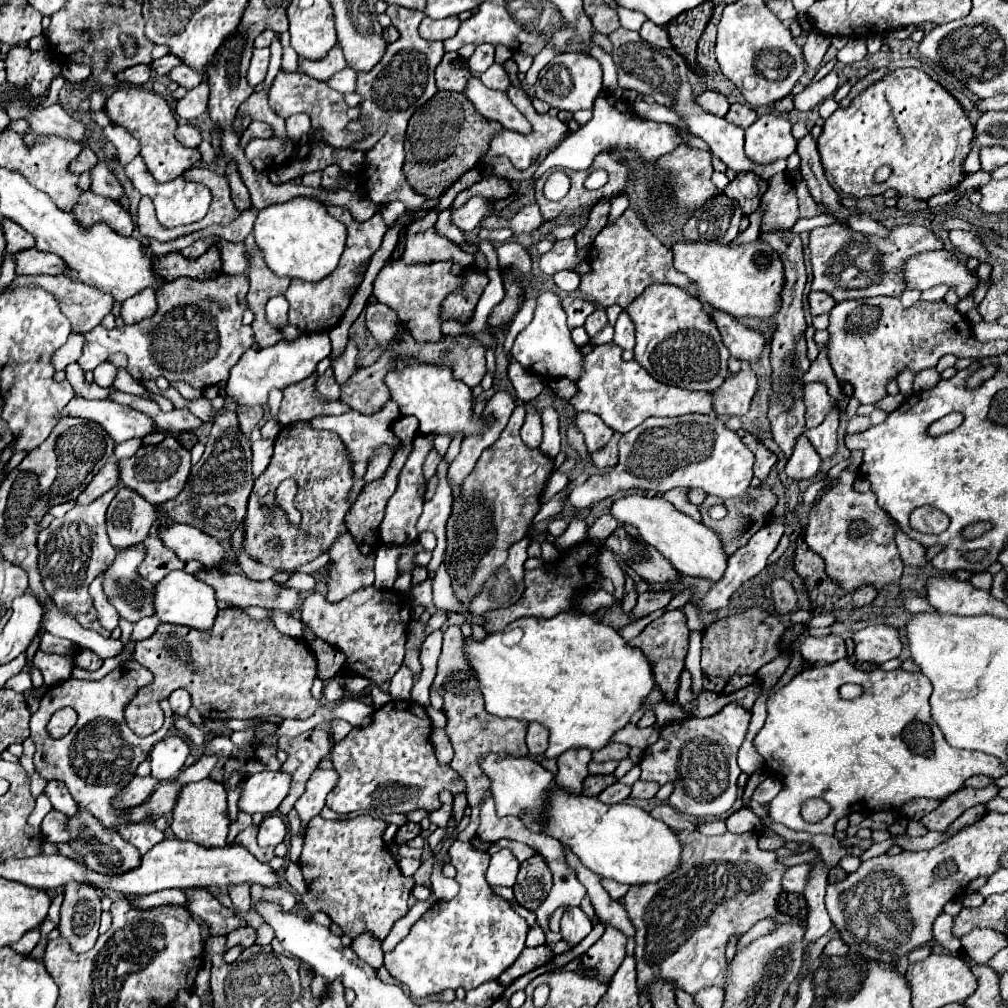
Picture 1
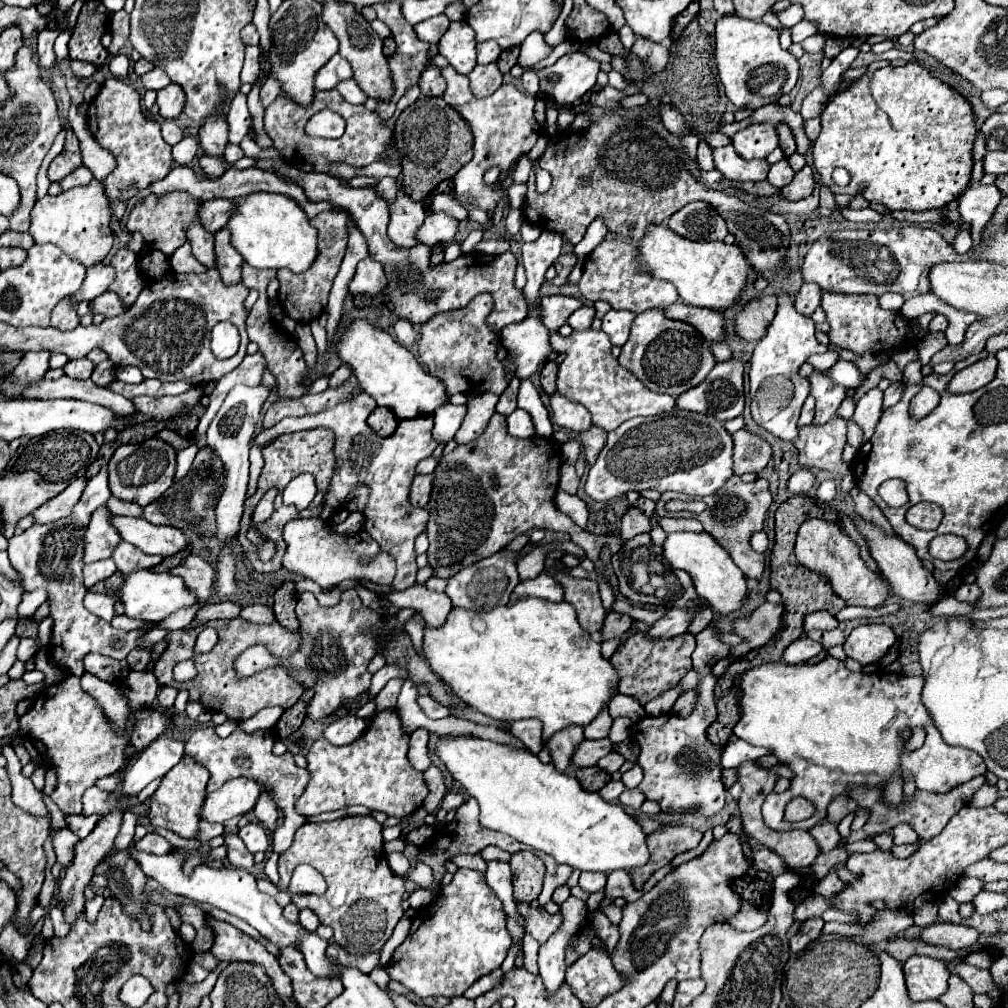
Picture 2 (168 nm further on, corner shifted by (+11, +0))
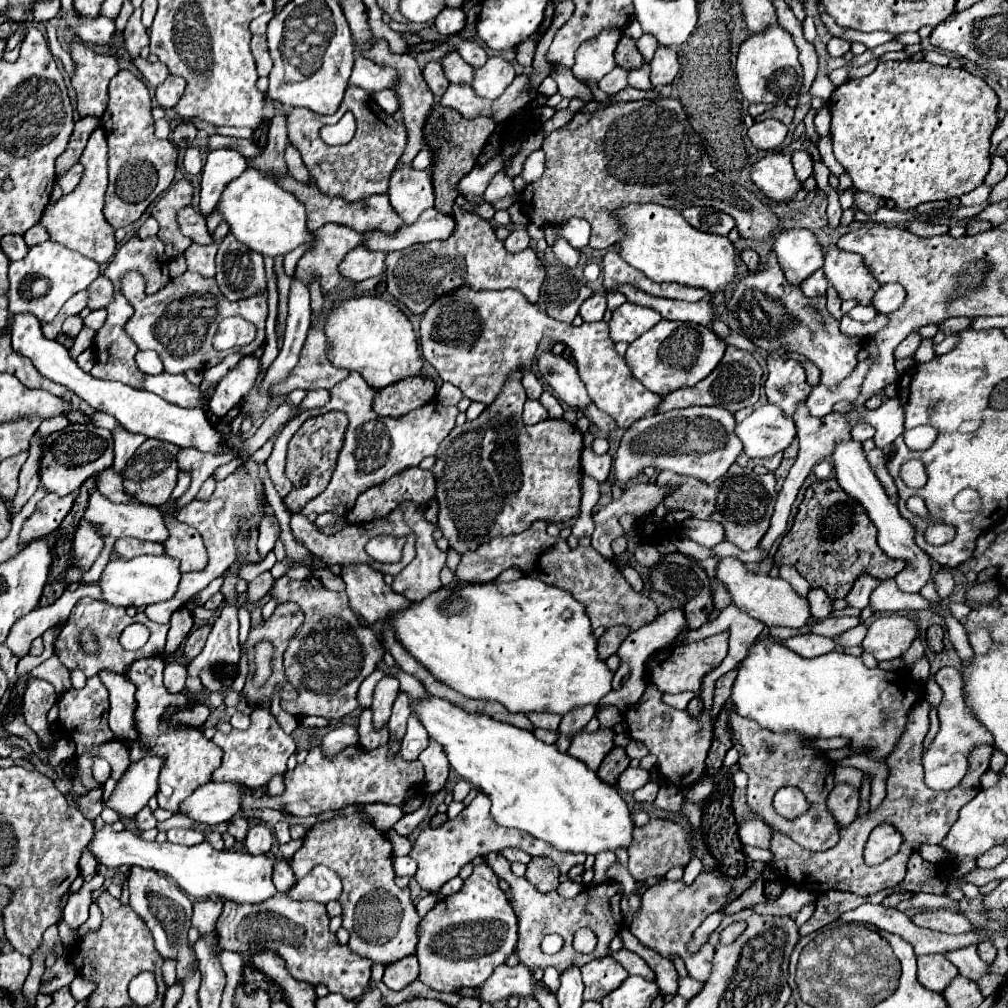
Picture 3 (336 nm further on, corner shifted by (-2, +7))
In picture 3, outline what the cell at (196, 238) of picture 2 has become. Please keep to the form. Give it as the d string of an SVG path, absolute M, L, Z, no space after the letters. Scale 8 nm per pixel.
M192 207L182 209L182 213L178 213L178 223L180 223L182 233L186 237L190 237L194 243L200 243L200 245L214 243L214 237L210 235L210 231L206 227L206 217L202 213L194 211Z

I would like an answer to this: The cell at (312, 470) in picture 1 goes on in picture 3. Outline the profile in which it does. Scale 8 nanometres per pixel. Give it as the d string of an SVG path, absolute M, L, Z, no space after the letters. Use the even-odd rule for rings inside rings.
M330 411L326 415L318 415L318 417L308 419L294 433L294 437L290 439L290 443L288 443L288 455L286 455L286 477L294 483L294 489L282 501L284 501L286 509L292 515L300 513L300 509L310 499L314 499L316 495L320 495L328 487L330 477L334 473L334 467L336 467L336 461L338 461L338 453L340 453L342 443L344 443L346 427L348 427L346 413L342 413L342 411ZM302 479L308 479L306 487L300 485Z

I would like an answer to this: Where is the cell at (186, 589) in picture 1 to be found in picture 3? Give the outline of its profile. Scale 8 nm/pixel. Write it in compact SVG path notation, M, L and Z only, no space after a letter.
M140 555L130 561L110 561L100 577L100 589L102 589L102 601L110 605L134 605L134 607L148 607L154 603L170 601L180 583L180 565L178 561L170 559L168 555L154 557L154 555Z

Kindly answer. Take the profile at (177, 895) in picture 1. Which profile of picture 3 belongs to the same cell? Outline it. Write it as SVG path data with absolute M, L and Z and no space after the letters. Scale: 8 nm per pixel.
M276 893L262 905L238 905L232 901L224 903L224 909L216 921L218 943L222 949L236 953L254 951L276 951L286 961L286 969L298 981L310 985L326 985L330 993L340 993L348 999L358 999L362 989L368 987L372 961L360 957L350 947L342 947L336 935L329 931L330 918L322 903L316 901L292 901L284 893Z

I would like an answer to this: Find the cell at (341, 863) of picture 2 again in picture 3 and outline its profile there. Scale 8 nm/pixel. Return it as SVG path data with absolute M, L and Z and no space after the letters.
M362 813L338 815L330 821L316 823L308 829L302 847L290 859L296 877L306 875L314 865L326 865L340 875L342 893L338 903L342 905L342 927L350 933L348 947L354 953L384 965L416 951L416 927L420 921L414 903L410 901L410 889L394 883L396 875L392 859L392 843L386 839L384 831Z

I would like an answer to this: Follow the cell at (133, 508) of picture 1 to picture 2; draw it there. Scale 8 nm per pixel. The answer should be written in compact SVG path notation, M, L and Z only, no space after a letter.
M101 506L93 512L85 532L85 564L111 558L115 546L121 542L117 530L109 524L111 512Z

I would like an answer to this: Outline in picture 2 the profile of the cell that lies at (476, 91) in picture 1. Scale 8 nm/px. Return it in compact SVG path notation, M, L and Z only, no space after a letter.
M445 66L441 68L441 76L445 78L447 82L447 88L443 92L443 100L449 104L449 106L459 106L459 104L465 104L473 98L471 90L469 90L469 80L467 76L463 74L457 74L451 66Z

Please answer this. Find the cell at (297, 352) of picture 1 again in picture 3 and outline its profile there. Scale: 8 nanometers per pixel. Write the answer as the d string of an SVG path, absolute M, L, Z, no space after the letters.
M246 355L238 361L238 365L218 383L212 399L208 401L210 411L216 417L224 417L230 409L234 409L238 405L238 401L242 399L242 393L246 393L246 389L252 389L258 375L260 375L262 363L256 355Z

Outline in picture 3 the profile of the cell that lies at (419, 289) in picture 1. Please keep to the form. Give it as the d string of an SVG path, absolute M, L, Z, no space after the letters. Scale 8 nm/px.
M358 247L352 249L350 257L346 257L340 265L342 275L350 281L364 281L370 277L378 277L386 273L386 265L384 265L384 253L382 251L372 251L368 247Z

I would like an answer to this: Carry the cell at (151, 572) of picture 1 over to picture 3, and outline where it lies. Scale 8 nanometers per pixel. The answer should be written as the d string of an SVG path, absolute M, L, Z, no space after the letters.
M122 537L114 545L116 553L120 553L122 559L134 559L138 555L164 555L162 543L148 543L134 537Z

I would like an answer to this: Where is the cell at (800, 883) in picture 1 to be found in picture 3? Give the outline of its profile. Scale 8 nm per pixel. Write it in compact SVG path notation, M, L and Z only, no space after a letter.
M752 819L752 821L744 821L740 825L740 841L744 845L752 845L752 847L760 847L760 849L770 849L772 843L772 829L760 821L760 819Z

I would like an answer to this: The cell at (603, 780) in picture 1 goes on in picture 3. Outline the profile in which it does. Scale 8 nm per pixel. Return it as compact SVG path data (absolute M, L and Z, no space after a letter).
M616 747L616 749L612 749L612 751L604 757L604 761L602 761L602 765L598 767L596 775L598 775L604 783L608 783L608 785L616 785L620 773L628 767L628 763L630 763L630 759L626 757L624 747Z

